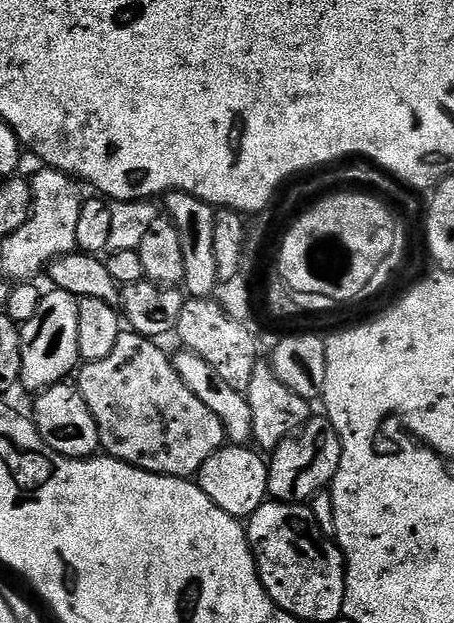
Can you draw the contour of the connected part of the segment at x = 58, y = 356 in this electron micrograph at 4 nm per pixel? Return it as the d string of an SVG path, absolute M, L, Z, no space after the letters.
M57 288L43 293L40 308L36 308L34 318L38 327L29 334L22 335L22 377L21 385L33 392L47 390L57 382L69 379L70 373L80 362L80 318L79 299L75 295Z

